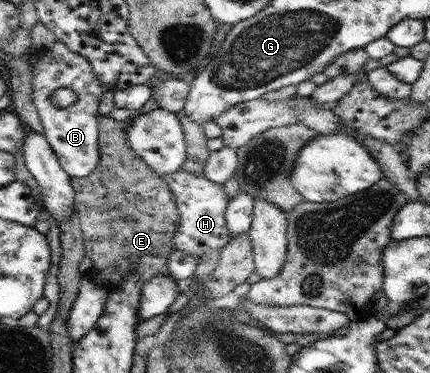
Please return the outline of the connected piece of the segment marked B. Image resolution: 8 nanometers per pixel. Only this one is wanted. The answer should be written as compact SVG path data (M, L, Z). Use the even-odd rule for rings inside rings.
M55 41L51 49L37 50L37 62L32 67L32 100L43 125L44 136L57 154L60 166L69 176L87 177L100 160L99 97L109 89L95 75L91 62L83 55L73 53L65 43ZM66 87L77 94L77 101L66 108L53 105L51 95L56 89Z

